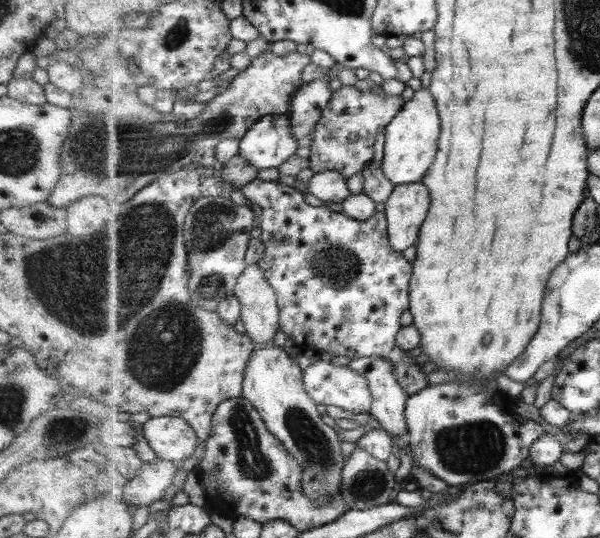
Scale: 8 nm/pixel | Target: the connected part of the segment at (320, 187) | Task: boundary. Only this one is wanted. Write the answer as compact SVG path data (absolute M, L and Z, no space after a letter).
M339 170L317 172L309 181L308 191L323 202L343 203L353 196L349 181Z

